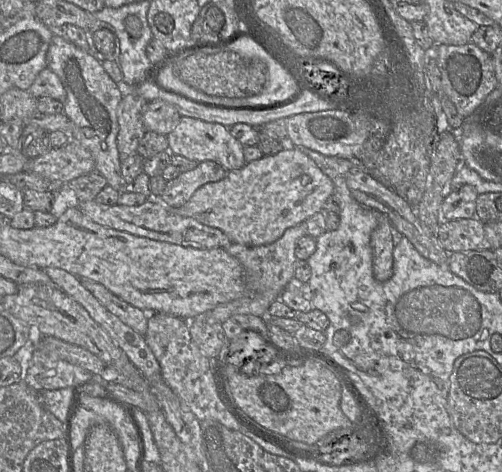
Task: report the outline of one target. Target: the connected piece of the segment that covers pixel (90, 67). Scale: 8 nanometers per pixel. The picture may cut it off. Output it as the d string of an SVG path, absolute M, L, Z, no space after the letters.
M54 33L46 54L47 68L60 79L66 97L62 102L63 113L70 121L70 139L86 148L92 155L95 170L102 174L109 186L123 191L125 183L120 169L117 149L117 108L122 98L118 85L105 72L97 55L83 51L73 43Z

